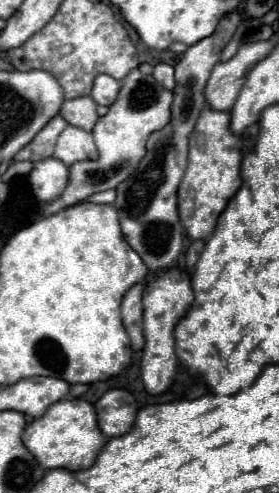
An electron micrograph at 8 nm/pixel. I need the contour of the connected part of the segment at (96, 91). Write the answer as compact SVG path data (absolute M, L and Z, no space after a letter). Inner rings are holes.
M99 74L93 82L93 90L91 90L91 98L97 102L97 104L103 104L103 106L109 106L113 104L113 100L117 98L119 94L119 88L121 84L111 78L109 74Z

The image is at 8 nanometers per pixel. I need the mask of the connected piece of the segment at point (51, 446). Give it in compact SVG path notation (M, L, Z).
M65 398L53 404L41 418L33 420L23 432L23 444L37 458L37 462L45 468L67 468L67 470L83 470L91 468L107 444L107 436L97 426L95 408L81 398Z

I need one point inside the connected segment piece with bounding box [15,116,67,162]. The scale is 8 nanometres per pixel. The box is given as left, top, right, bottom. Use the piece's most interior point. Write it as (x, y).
(41, 147)

